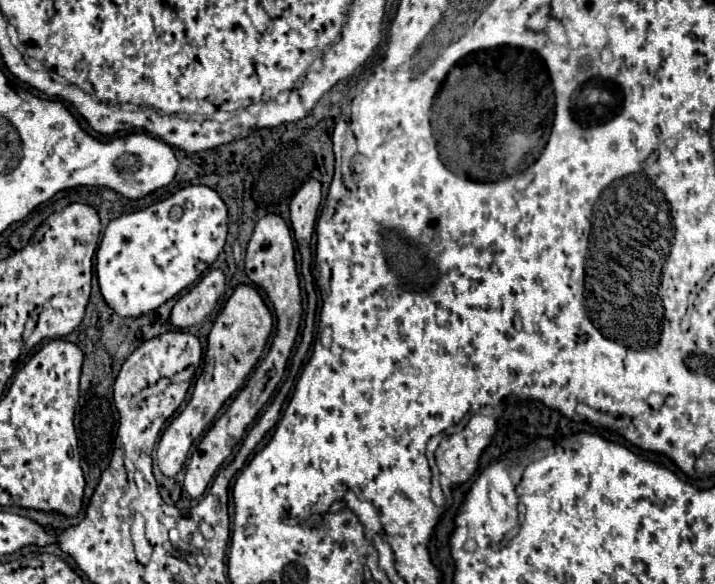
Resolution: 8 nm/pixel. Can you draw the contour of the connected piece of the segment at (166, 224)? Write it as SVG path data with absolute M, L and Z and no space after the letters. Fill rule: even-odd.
M190 184L162 202L156 202L148 208L112 220L96 252L96 276L106 304L120 316L140 316L160 308L166 300L174 298L184 288L192 286L211 267L212 262L224 248L226 234L228 234L226 204L214 188L202 184ZM174 206L182 208L182 216L176 220L170 218L170 210Z

